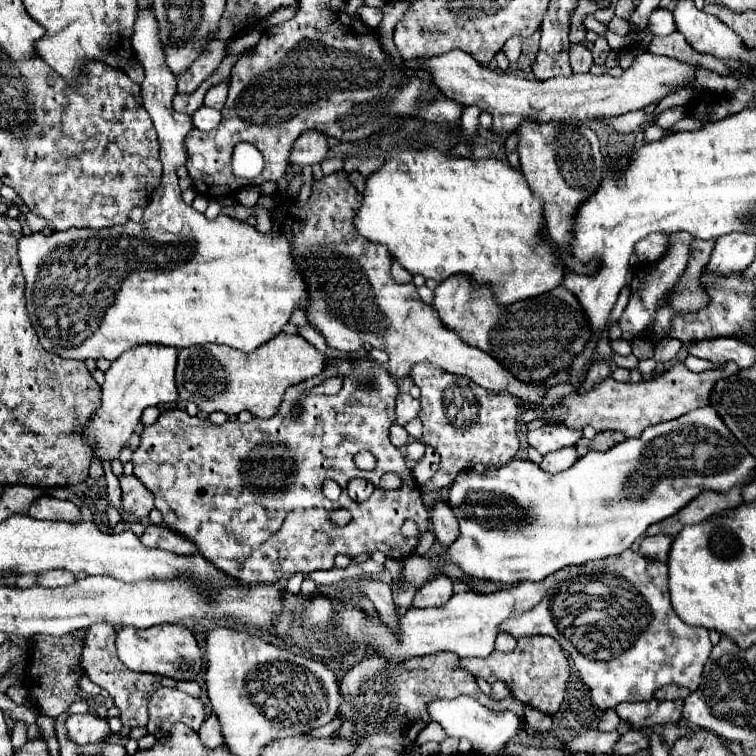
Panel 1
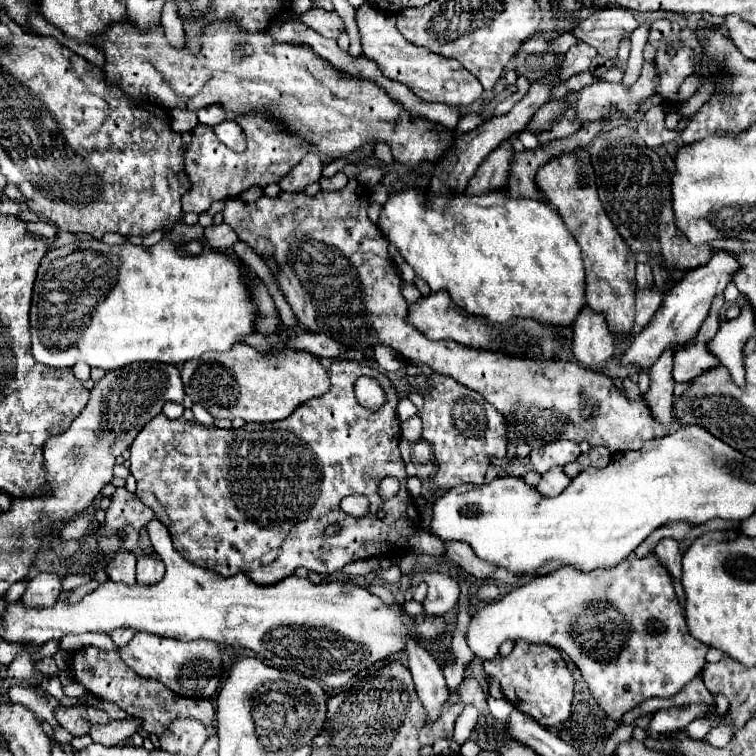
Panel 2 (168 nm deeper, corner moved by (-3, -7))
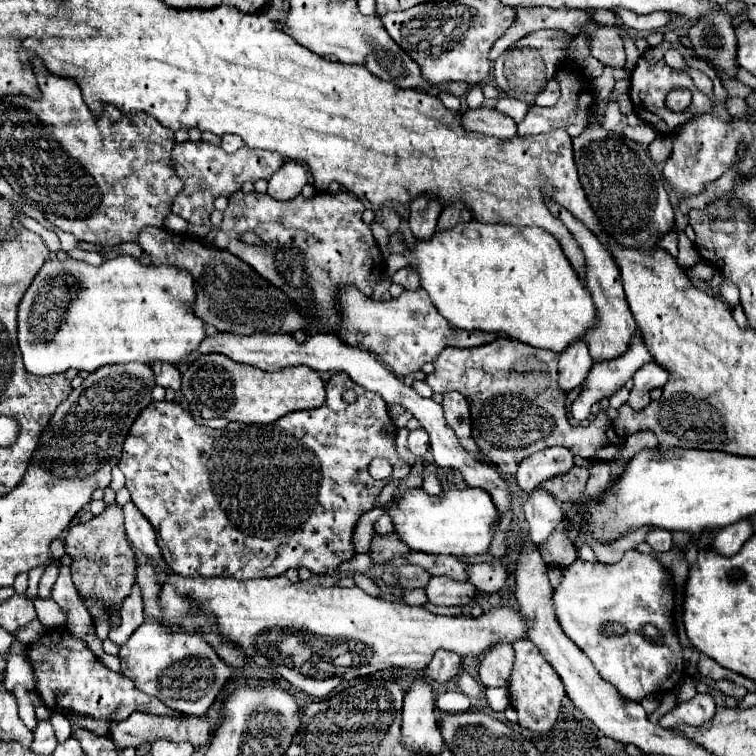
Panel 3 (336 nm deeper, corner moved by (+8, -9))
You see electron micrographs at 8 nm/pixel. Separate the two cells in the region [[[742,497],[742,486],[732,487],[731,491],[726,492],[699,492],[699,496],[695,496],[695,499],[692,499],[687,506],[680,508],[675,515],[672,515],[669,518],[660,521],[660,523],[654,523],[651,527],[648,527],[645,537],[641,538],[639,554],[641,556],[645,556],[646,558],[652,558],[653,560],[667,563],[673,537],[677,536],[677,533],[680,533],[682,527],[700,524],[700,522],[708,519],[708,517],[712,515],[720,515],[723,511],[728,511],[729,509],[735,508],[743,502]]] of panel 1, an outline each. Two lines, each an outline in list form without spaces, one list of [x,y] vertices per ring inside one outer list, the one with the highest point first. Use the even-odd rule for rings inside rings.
[[[742,486],[732,487],[731,491],[726,492],[699,492],[699,496],[695,496],[695,499],[692,499],[687,506],[680,508],[675,515],[648,527],[645,536],[667,534],[667,536],[675,537],[682,527],[700,524],[712,515],[720,515],[723,511],[735,508],[743,502],[742,497]]]
[[[657,534],[641,538],[639,554],[659,562],[667,563],[673,537]]]

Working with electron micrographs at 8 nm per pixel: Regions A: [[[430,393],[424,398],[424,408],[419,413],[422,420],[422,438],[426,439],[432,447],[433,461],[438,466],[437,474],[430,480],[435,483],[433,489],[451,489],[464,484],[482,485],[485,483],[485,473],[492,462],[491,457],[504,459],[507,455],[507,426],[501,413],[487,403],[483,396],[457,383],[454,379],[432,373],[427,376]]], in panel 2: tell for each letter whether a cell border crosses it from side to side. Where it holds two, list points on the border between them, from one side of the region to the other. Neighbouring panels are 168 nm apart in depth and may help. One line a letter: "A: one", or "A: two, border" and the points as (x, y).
A: one

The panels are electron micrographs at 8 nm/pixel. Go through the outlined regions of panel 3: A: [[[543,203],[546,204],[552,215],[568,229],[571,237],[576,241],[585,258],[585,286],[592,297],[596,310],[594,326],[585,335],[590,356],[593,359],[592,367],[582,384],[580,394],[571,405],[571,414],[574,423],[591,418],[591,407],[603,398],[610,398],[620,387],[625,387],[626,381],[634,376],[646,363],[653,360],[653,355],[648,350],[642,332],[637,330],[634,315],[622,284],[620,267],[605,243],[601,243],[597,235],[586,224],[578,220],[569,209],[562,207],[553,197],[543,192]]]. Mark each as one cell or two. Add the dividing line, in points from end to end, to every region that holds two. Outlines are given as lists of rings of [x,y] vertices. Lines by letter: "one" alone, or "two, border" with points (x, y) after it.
A: two, border (637, 330), (631, 335), (626, 348), (620, 354), (608, 360), (593, 362)

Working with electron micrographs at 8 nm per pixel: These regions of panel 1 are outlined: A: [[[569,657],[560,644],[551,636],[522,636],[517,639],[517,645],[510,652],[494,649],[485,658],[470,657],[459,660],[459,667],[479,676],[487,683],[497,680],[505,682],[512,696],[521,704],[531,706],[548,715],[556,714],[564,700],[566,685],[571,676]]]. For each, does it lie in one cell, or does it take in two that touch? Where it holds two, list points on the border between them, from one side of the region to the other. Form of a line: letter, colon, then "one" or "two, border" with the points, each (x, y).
A: one

